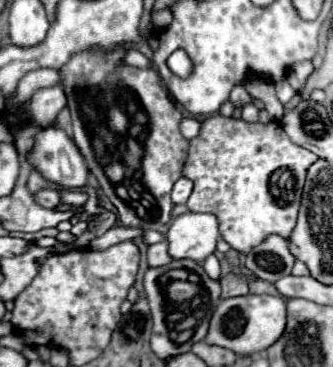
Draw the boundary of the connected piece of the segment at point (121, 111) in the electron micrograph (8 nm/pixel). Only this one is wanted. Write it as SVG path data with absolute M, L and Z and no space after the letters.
M113 46L113 50L83 50L73 54L73 58L59 68L59 80L67 96L67 110L71 112L73 140L85 156L85 162L97 178L103 194L115 204L121 224L167 234L173 208L169 192L183 174L189 140L185 140L179 132L183 116L169 100L167 90L161 86L163 82L157 70L141 70L123 64L123 56L123 46Z

